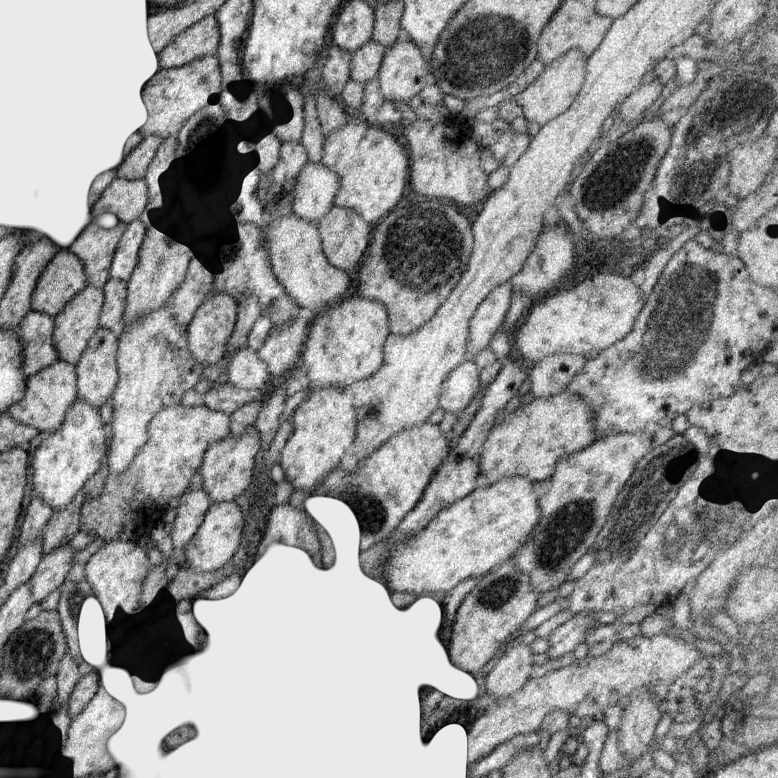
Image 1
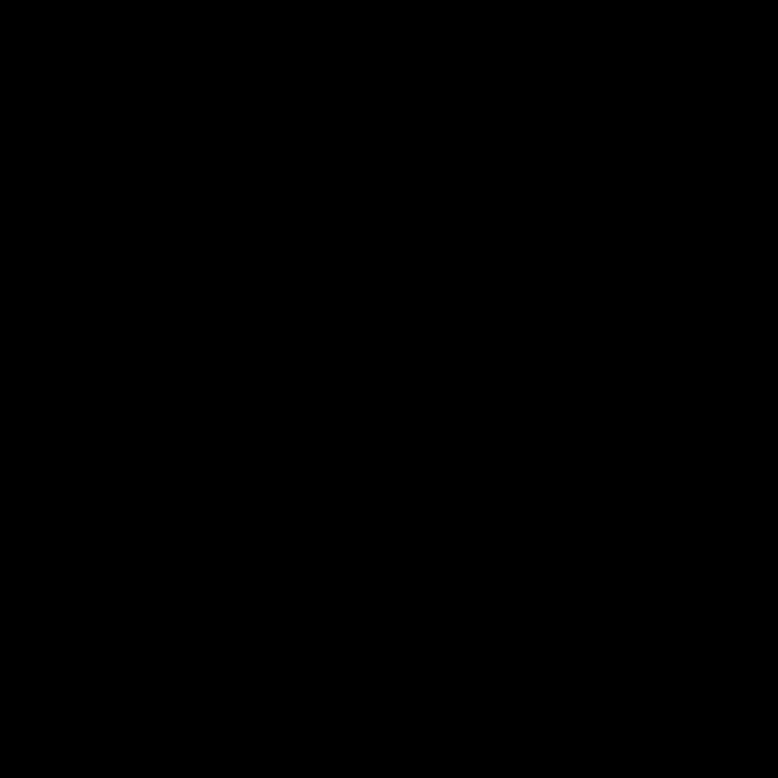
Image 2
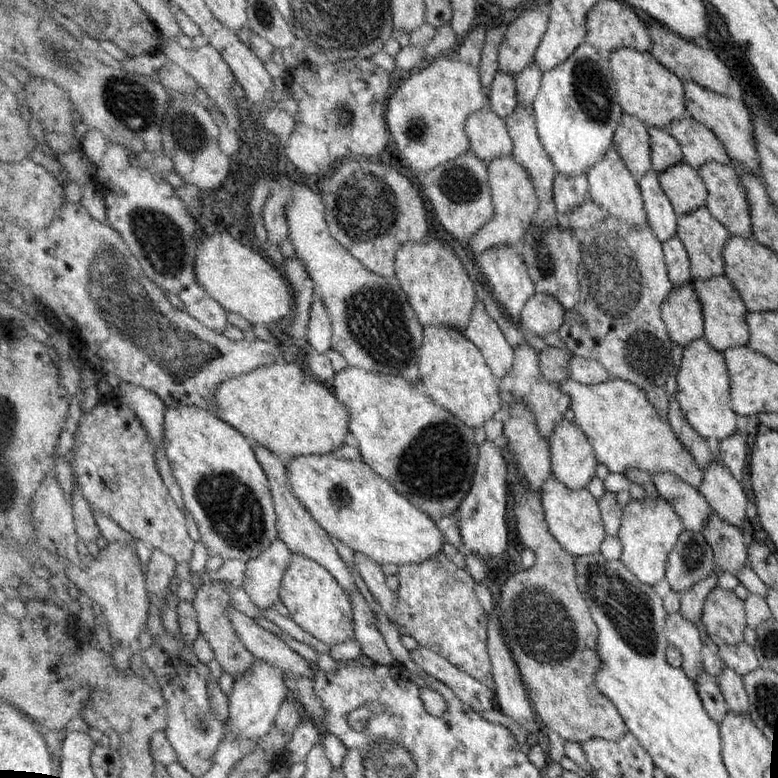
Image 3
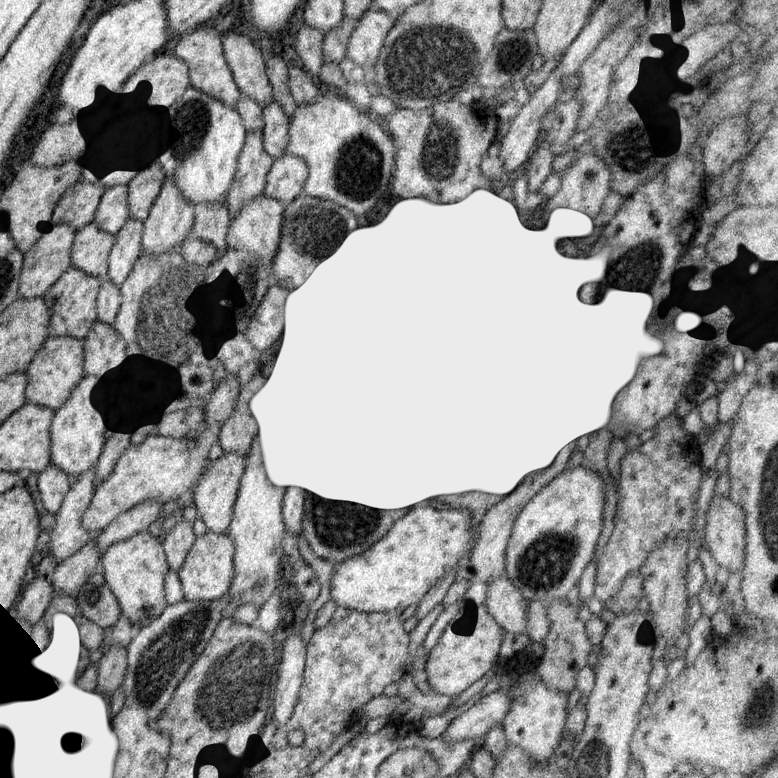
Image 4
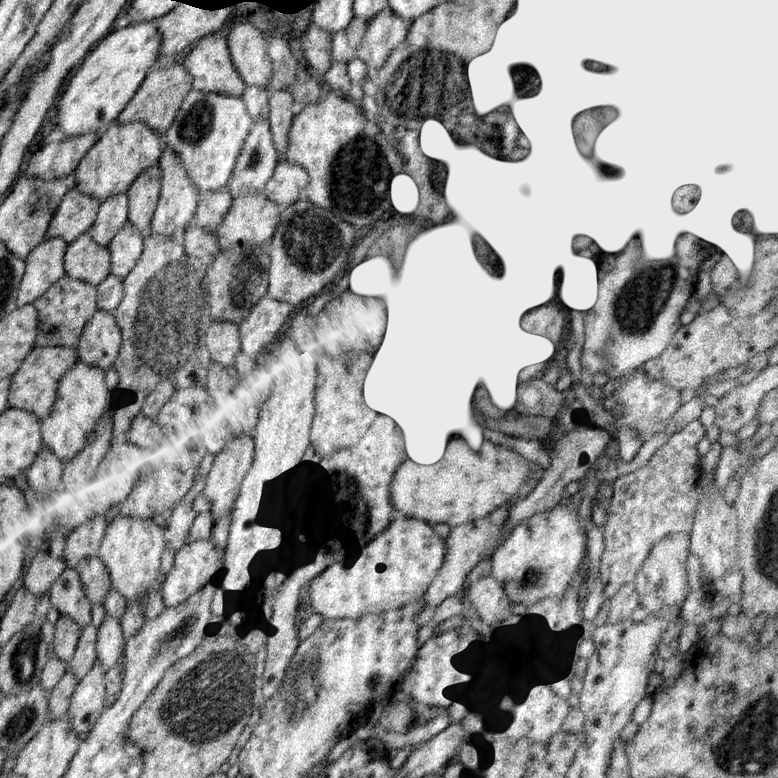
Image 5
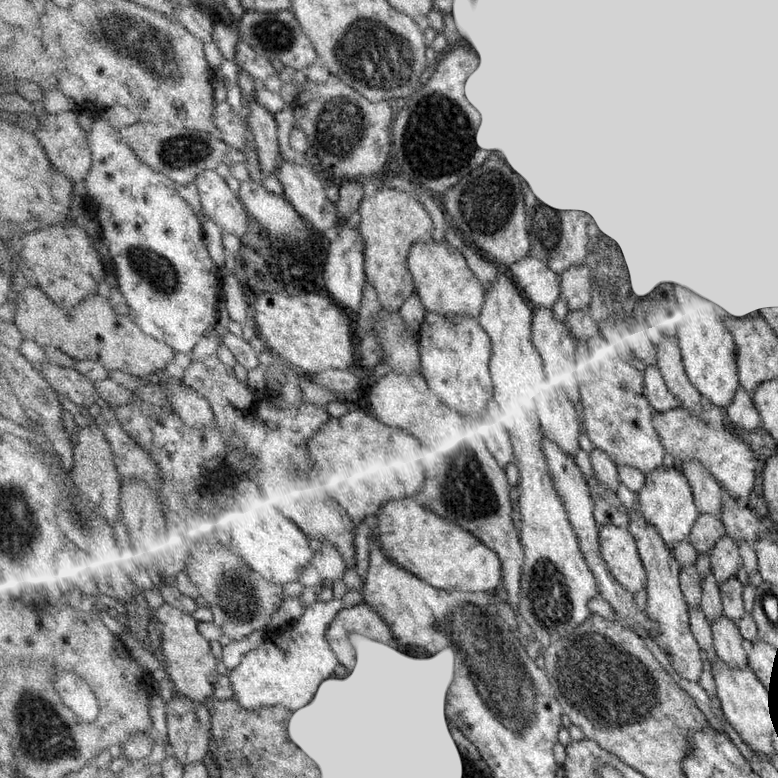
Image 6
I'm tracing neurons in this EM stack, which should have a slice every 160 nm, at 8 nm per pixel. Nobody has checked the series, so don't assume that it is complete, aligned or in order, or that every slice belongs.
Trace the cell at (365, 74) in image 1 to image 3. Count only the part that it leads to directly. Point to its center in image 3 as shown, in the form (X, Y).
(438, 9)

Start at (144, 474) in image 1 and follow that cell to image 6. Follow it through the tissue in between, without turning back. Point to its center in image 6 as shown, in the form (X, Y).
(733, 465)

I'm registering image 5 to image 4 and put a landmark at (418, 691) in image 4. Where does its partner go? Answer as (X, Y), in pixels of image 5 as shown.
(411, 702)

